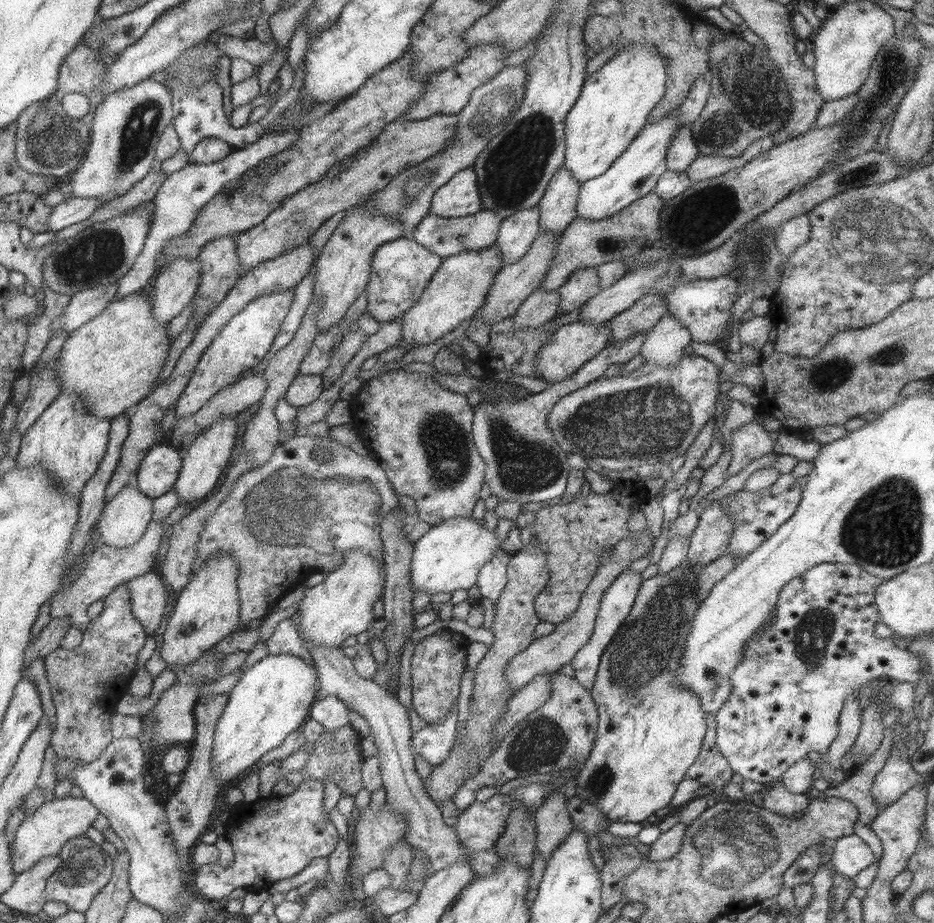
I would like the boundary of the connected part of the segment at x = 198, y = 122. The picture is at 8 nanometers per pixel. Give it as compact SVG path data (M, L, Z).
M303 61L294 73L294 81L291 83L289 89L286 92L281 92L279 96L275 97L275 93L272 94L273 99L278 100L277 102L270 105L266 115L261 117L257 122L249 122L238 128L233 128L227 121L227 117L221 109L221 94L223 90L219 84L212 82L206 82L203 86L198 86L193 91L186 88L186 90L178 90L177 92L171 92L172 94L172 109L173 109L173 120L172 125L177 133L180 148L183 149L190 158L190 152L193 146L199 142L202 138L215 137L221 139L225 144L229 144L232 148L241 148L249 144L253 144L256 140L259 140L268 130L275 117L282 111L288 108L290 104L294 104L300 96L300 92L304 90L304 78L305 78L305 65Z

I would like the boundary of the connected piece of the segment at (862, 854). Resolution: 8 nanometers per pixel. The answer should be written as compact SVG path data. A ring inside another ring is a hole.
M855 833L842 836L831 843L833 869L837 873L852 879L858 872L869 866L873 861L873 853L867 844Z

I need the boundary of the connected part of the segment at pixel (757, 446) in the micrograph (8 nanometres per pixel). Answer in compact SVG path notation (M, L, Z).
M757 421L736 428L730 435L732 457L726 478L738 473L749 462L772 452L774 442Z

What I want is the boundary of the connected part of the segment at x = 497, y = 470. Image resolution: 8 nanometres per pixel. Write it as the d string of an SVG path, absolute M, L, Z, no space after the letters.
M633 334L625 340L606 345L571 376L551 383L542 392L525 396L520 400L504 397L489 402L482 399L472 409L472 441L483 459L484 481L489 486L491 496L520 504L561 498L565 478L571 468L567 463L568 454L553 440L552 432L547 426L546 418L549 411L561 397L604 376L603 371L609 366L633 358L638 354L645 336L646 334Z

